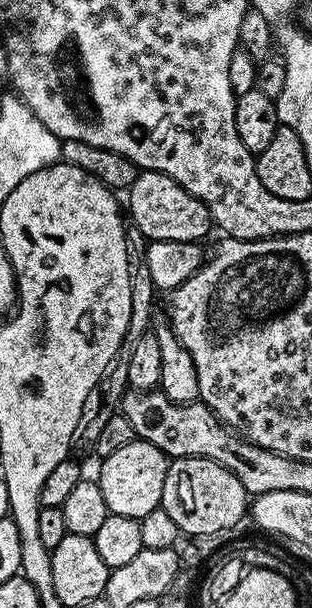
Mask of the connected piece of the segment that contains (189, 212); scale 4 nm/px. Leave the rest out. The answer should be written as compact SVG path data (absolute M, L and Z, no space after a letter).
M140 171L132 187L126 191L126 196L128 196L128 203L126 199L127 214L130 219L130 214L132 214L132 219L136 222L137 229L145 235L145 240L161 239L162 241L194 243L203 240L202 237L208 230L213 230L214 224L204 202L186 193L186 189L182 189L182 185L178 185L178 181L174 181L169 175L163 175L157 171Z

